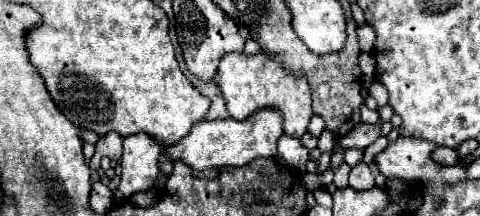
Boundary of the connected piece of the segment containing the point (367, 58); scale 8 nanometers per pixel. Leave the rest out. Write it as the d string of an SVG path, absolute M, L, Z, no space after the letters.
M360 53L360 57L358 57L358 65L360 65L360 69L362 69L362 73L364 73L366 77L374 77L376 61L374 61L372 53Z

